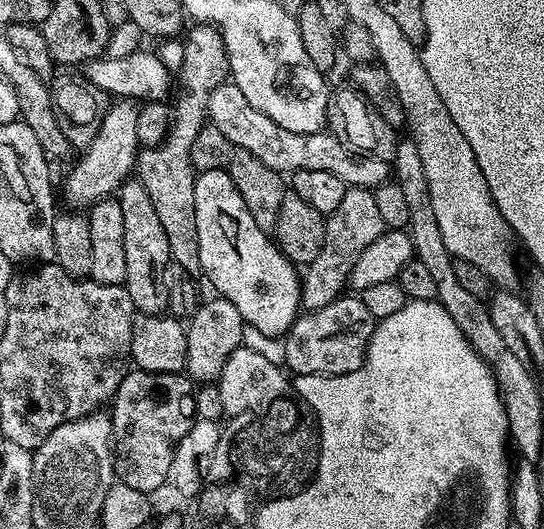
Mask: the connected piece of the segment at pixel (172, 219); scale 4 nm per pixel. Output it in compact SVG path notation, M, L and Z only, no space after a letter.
M196 23L183 38L184 54L180 76L180 94L170 105L170 124L162 141L156 146L141 148L136 154L135 176L146 187L154 202L154 212L166 230L166 243L170 243L170 255L175 264L193 275L200 273L198 259L198 223L194 219L194 187L198 173L192 168L191 147L198 133L208 121L208 96L229 80L228 56L220 30L214 25Z

